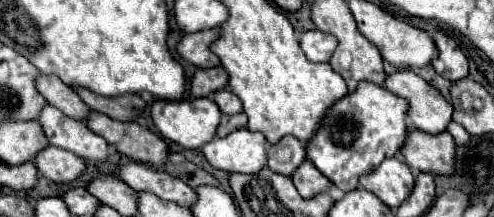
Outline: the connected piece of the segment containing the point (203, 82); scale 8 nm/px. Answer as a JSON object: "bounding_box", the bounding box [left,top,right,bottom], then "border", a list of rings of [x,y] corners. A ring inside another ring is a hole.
{"bounding_box":[190,68,228,96],"border":[[[206,68],[196,70],[190,80],[190,92],[192,96],[210,96],[220,88],[228,86],[228,74],[224,68]]]}

